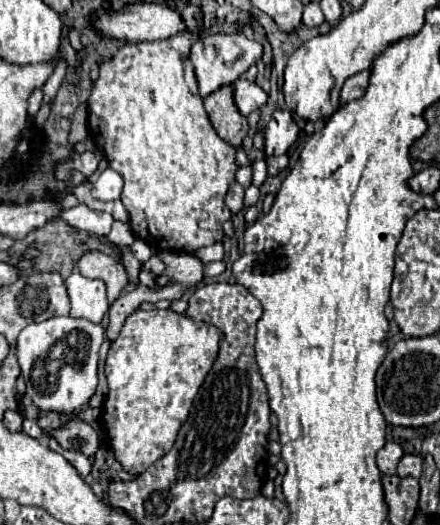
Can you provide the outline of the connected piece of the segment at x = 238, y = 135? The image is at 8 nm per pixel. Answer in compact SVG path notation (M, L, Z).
M223 86L205 98L205 110L221 140L239 148L247 136L247 118L239 114L233 104L233 88Z

